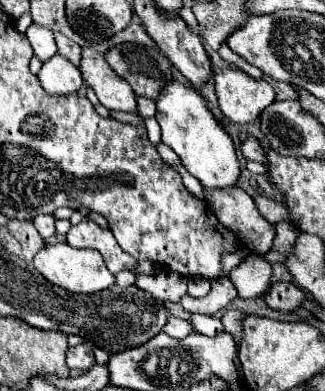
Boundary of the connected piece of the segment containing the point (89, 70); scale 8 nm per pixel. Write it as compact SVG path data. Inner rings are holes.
M85 47L81 59L81 73L85 85L89 85L99 103L111 111L125 111L125 113L139 113L137 111L137 95L129 87L125 79L121 79L105 61L105 55Z

